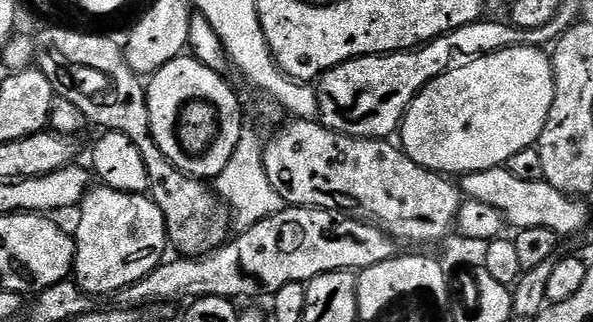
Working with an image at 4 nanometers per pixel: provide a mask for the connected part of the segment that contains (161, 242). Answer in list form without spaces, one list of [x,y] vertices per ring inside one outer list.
[[[93,187],[81,201],[80,213],[81,218],[77,221],[77,233],[75,229],[77,254],[73,260],[72,276],[84,293],[97,299],[100,299],[104,293],[106,295],[117,293],[120,289],[126,289],[131,283],[143,279],[151,271],[155,271],[157,266],[166,260],[165,249],[167,250],[167,246],[170,244],[168,227],[165,226],[163,212],[149,195]]]

